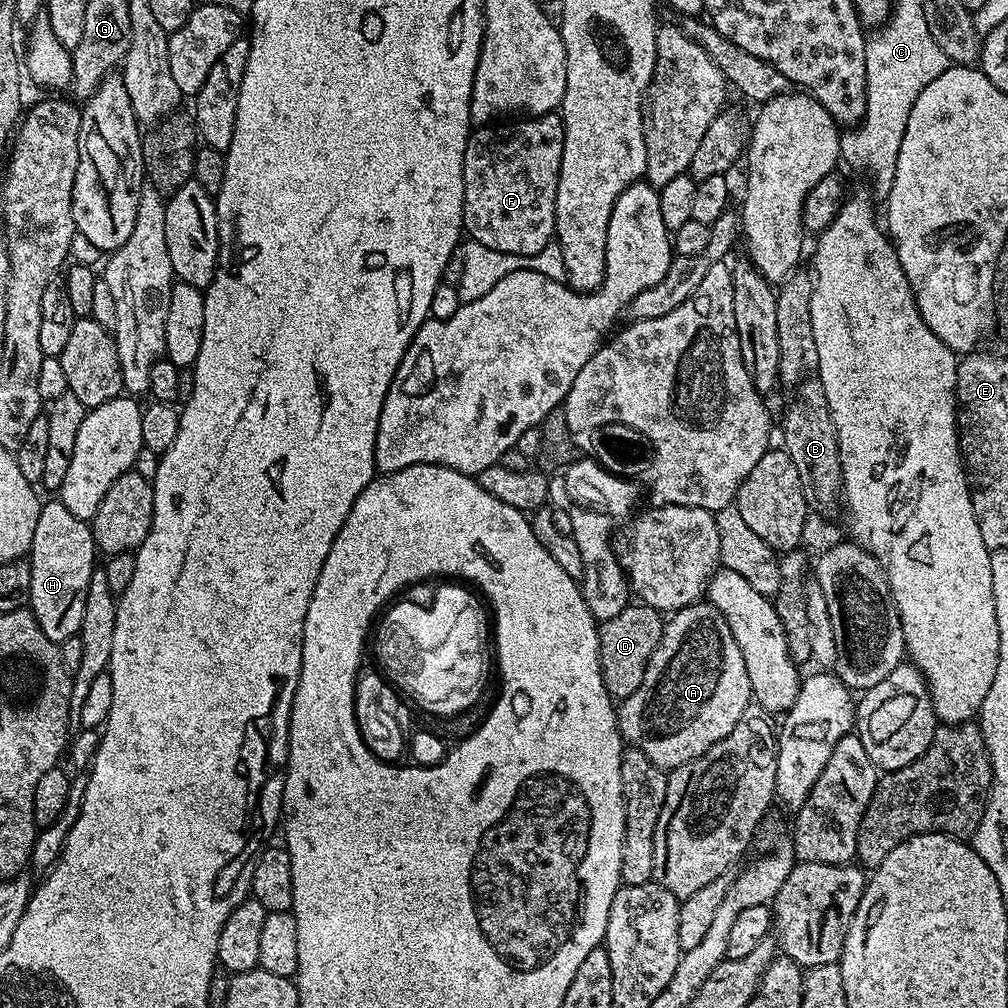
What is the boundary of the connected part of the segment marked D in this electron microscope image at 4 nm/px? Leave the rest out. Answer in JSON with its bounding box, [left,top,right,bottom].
[599,602,665,701]

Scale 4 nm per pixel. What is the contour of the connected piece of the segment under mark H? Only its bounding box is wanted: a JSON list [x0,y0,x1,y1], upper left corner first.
[30,498,98,644]

